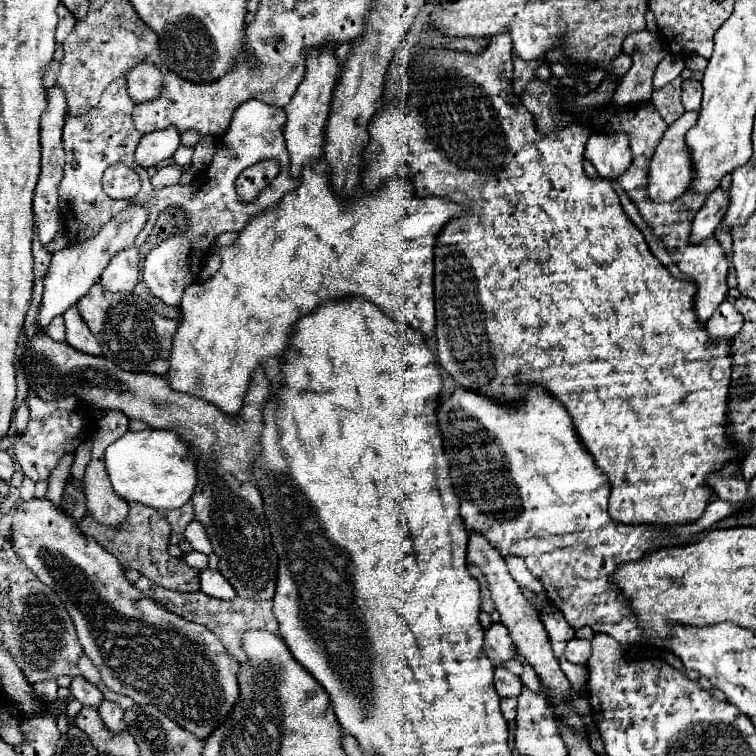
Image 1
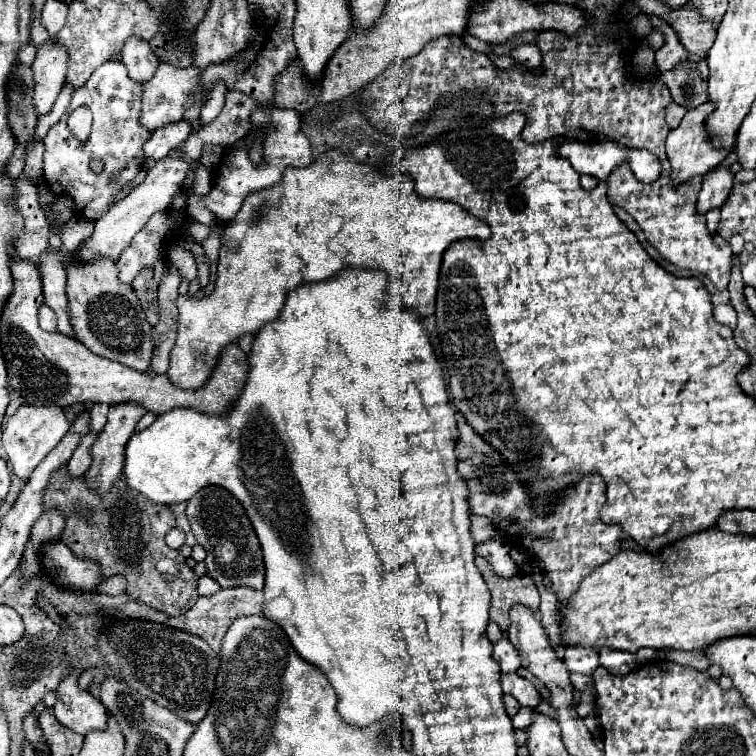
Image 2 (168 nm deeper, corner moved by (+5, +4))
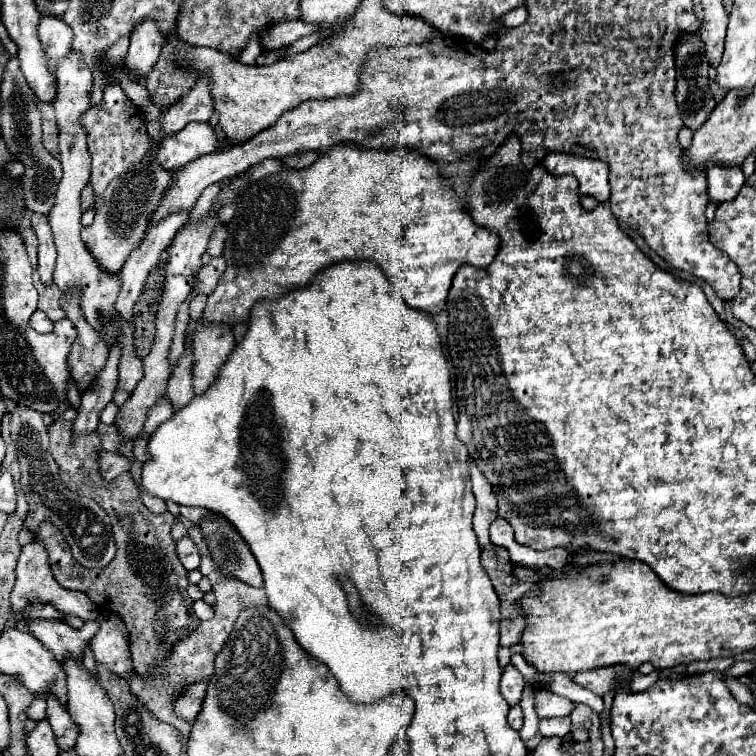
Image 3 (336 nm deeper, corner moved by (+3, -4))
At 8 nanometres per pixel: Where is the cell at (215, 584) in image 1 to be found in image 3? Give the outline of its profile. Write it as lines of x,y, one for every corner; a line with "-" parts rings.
197,600
197,602
193,602
193,612
199,620
209,620
213,616
213,606
209,606
203,600

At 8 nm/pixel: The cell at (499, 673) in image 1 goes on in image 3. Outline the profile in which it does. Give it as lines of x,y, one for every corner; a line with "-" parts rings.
541,689
535,695
534,707
539,718
555,718
555,716
569,716
569,712
573,710
573,702
549,690

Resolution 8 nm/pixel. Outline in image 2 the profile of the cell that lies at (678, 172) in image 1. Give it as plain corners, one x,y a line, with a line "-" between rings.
705,102
693,110
687,110
681,124
667,136
667,156
671,162
671,178
675,184
687,182
693,176
705,176
709,170
719,166
733,150
713,150
709,146
709,134
705,134
705,118
713,112
713,104

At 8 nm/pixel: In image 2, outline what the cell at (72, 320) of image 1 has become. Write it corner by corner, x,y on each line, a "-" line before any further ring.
45,250
39,258
39,272
43,280
43,300
53,312
57,314
59,326
57,330
61,334
73,336
73,328
69,324
69,306
67,306
67,296
65,296
65,268
59,260
57,254

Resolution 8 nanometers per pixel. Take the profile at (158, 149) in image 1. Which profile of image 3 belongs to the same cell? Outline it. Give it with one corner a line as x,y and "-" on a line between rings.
189,122
179,134
163,138
157,150
157,162
165,170
173,170
175,166
183,166
207,152
215,152
215,146
217,138
209,124

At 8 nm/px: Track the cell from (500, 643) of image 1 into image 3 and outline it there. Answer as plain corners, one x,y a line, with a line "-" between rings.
507,664
503,668
503,676
501,676
501,694
505,696
505,700
511,706
519,704
523,686
525,686
525,678
519,674
519,670
513,664

